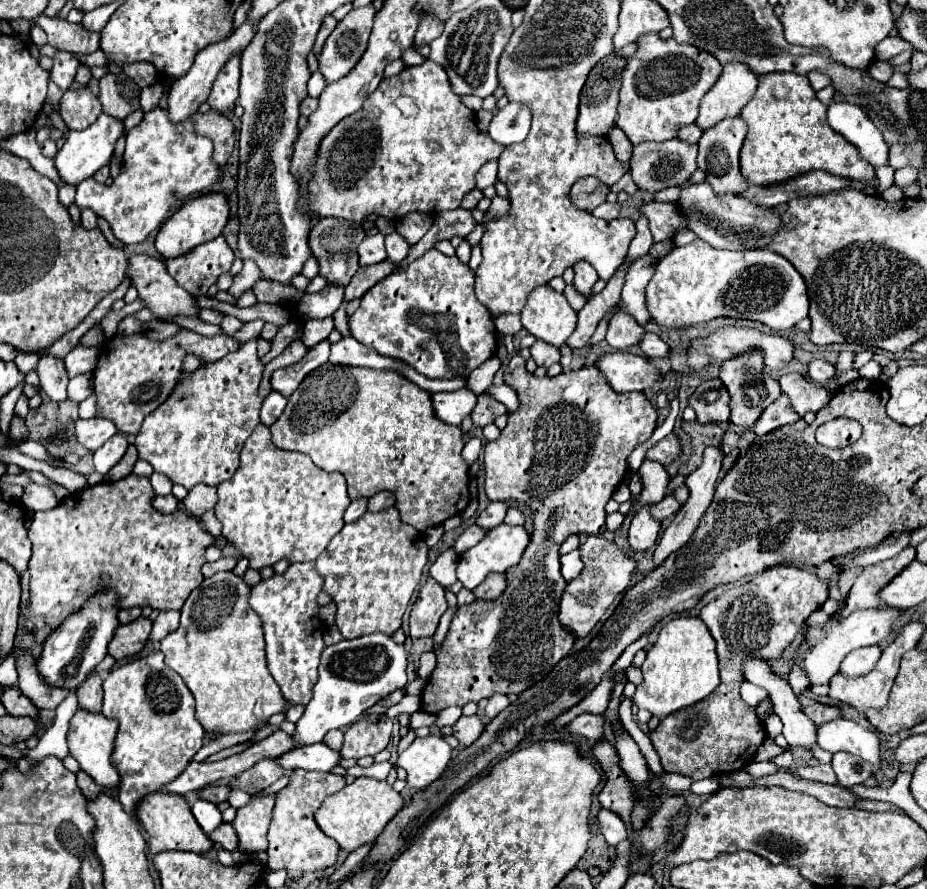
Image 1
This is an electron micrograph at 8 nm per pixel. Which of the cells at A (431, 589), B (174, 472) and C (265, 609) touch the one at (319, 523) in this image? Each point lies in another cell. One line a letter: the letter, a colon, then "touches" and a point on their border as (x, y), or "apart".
A: apart
B: touches (239, 456)
C: touches (302, 562)

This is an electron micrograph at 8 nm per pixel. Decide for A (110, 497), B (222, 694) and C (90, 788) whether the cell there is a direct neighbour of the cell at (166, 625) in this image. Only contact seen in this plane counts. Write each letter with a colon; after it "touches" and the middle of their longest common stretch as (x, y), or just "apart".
A: touches (170, 609)
B: touches (176, 629)
C: apart

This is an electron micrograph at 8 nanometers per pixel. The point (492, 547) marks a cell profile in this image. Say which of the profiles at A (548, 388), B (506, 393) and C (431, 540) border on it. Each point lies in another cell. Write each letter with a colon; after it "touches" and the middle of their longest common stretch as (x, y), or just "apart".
A: touches (521, 556)
B: apart
C: apart

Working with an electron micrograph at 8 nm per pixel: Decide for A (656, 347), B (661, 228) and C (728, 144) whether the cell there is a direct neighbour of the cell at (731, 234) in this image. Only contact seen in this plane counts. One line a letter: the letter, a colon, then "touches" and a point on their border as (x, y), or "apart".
A: apart
B: touches (681, 215)
C: touches (720, 191)

